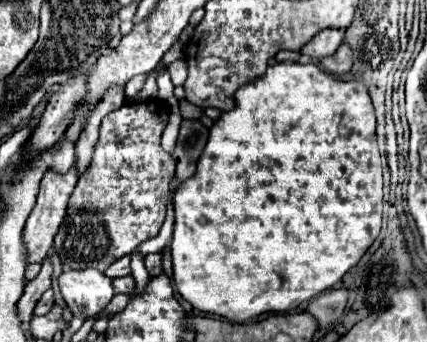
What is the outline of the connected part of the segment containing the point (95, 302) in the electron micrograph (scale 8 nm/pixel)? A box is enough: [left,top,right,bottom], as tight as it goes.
[58,269,114,317]

